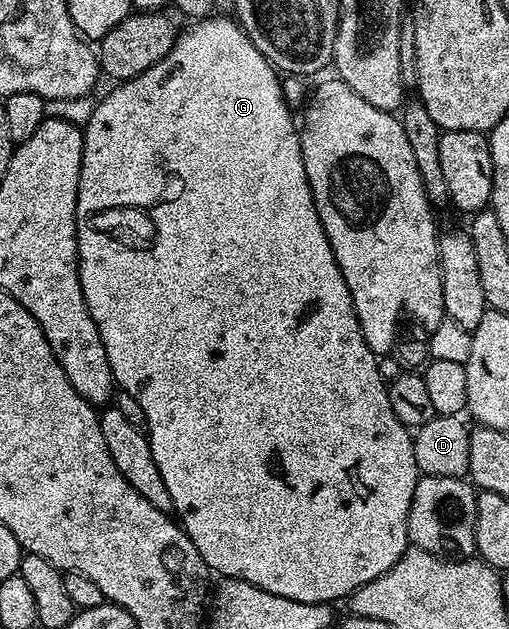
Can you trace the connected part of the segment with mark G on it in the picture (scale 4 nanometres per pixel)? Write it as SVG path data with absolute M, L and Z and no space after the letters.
M209 16L193 21L189 25L192 27L185 34L181 33L177 37L172 51L165 58L158 60L158 64L146 68L146 72L113 85L116 87L93 108L88 123L83 123L84 151L82 152L82 168L78 180L78 200L76 201L76 256L80 264L82 296L86 300L86 308L104 341L106 360L110 360L113 383L120 390L130 392L130 396L134 396L134 400L138 400L138 404L142 404L150 452L154 452L154 464L158 464L158 472L162 472L162 480L166 483L166 489L170 491L172 510L180 525L190 536L194 548L198 548L209 571L216 573L217 570L218 575L225 578L240 578L247 584L256 585L260 589L265 589L266 592L288 597L290 600L332 604L336 602L335 598L347 599L358 588L370 584L370 580L382 576L382 572L394 568L394 564L398 564L404 551L409 549L410 500L414 496L416 481L422 477L418 464L414 460L414 444L412 443L414 434L409 427L400 423L398 416L394 416L394 412L390 408L388 383L380 374L378 356L374 352L370 352L370 348L362 336L362 328L358 324L358 316L354 312L350 288L346 288L346 280L338 268L332 245L322 228L322 220L318 216L318 208L302 160L300 132L297 123L292 123L293 111L284 98L281 75L276 67L262 56L262 52L258 52L258 48L254 48L254 44L246 36L246 32L240 27L239 22L231 17L228 17L229 19L216 17Z

